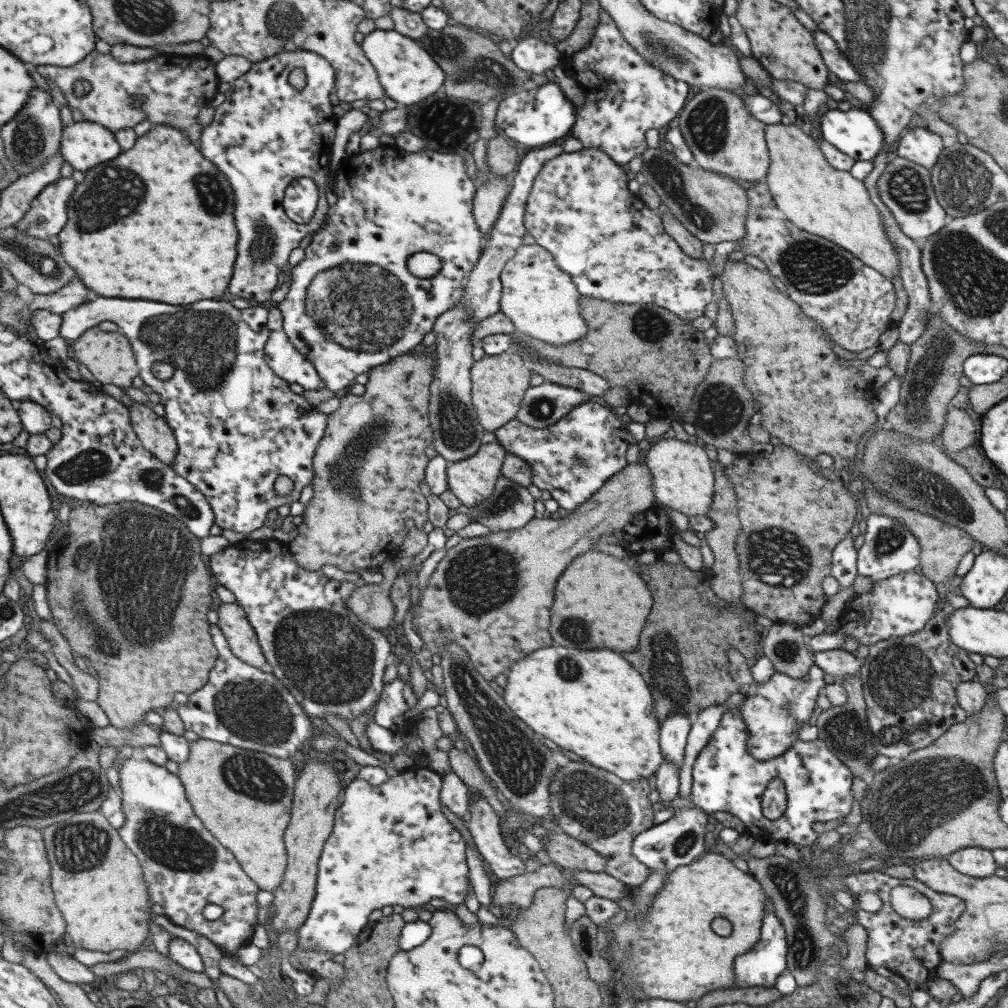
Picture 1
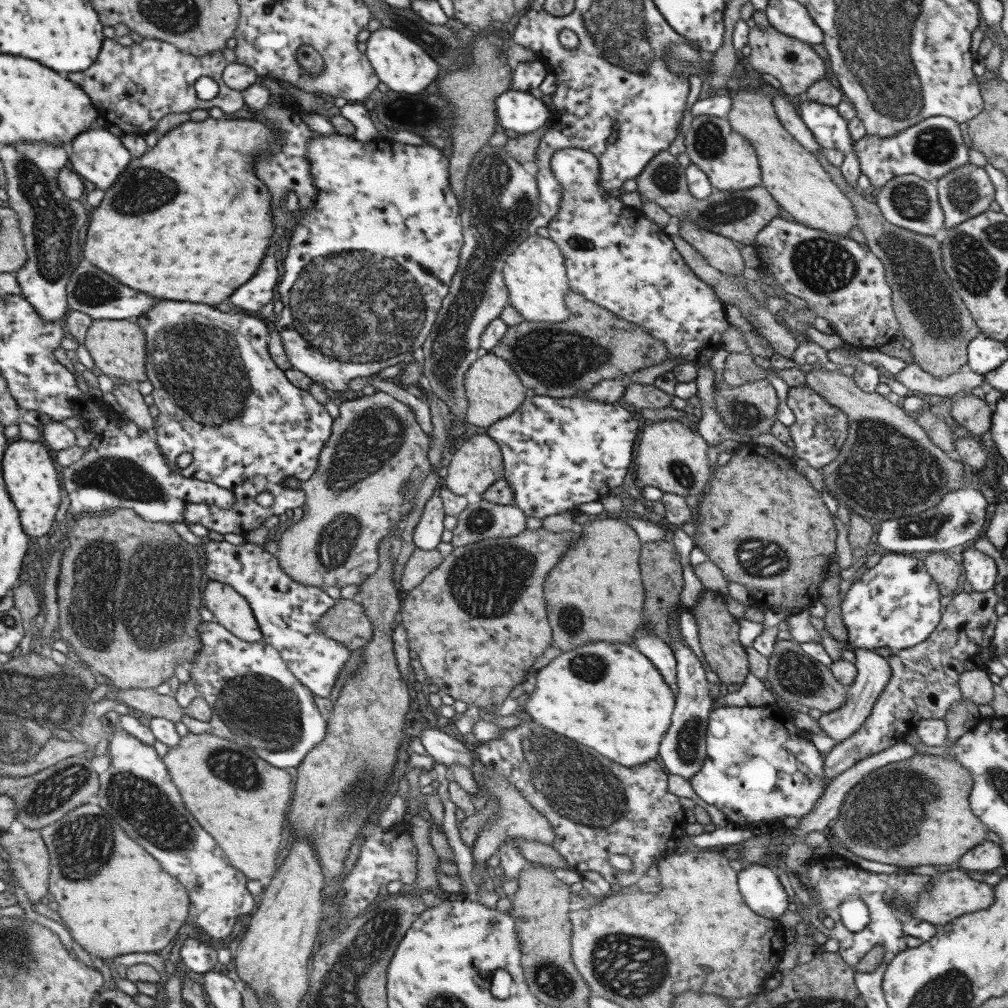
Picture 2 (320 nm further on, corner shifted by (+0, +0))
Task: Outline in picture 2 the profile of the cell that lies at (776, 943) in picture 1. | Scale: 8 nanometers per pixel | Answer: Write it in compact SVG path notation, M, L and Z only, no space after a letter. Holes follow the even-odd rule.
M763 865L744 866L736 873L739 894L745 904L759 916L777 921L787 911L790 899L777 875Z

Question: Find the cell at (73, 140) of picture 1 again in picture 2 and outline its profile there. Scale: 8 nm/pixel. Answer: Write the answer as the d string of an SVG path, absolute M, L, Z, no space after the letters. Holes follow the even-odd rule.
M90 128L87 132L75 136L73 144L69 142L68 164L71 170L94 184L99 190L107 190L117 176L123 172L123 168L129 164L129 152L122 145L120 137L114 136L107 128Z

